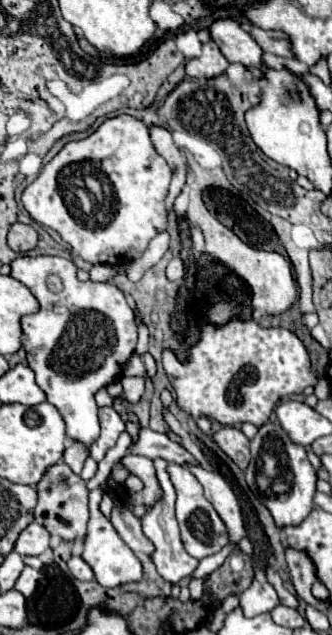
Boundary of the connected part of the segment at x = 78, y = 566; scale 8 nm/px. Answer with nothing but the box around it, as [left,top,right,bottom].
[67,556,93,580]

